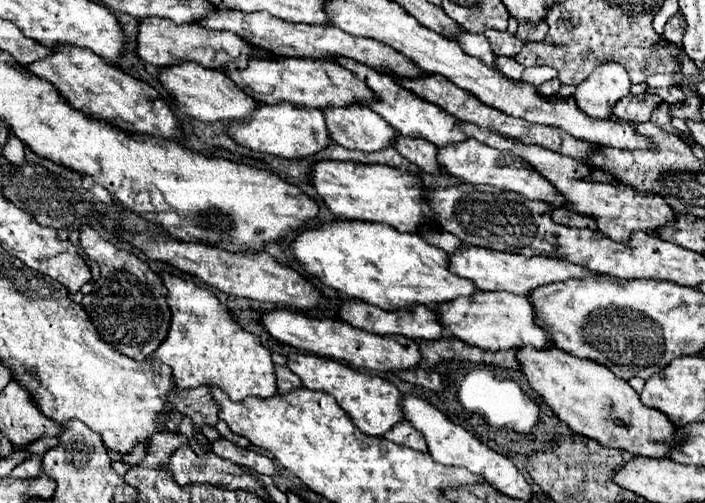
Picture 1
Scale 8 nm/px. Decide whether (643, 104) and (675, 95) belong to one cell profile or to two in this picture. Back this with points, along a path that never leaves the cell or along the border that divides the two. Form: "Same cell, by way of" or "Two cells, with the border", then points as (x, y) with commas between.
Two cells, with the border (648, 91), (650, 93), (656, 94), (657, 96), (660, 96), (662, 98), (662, 101)

